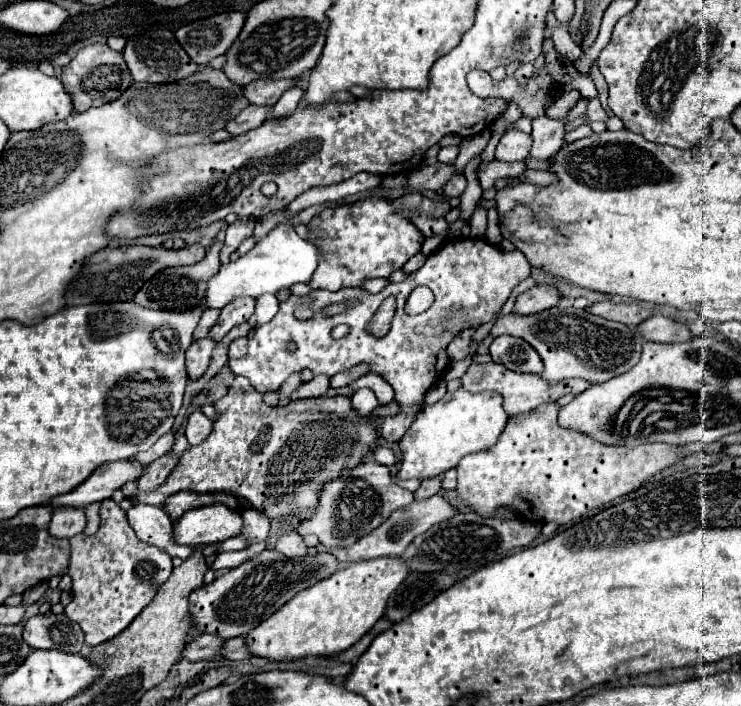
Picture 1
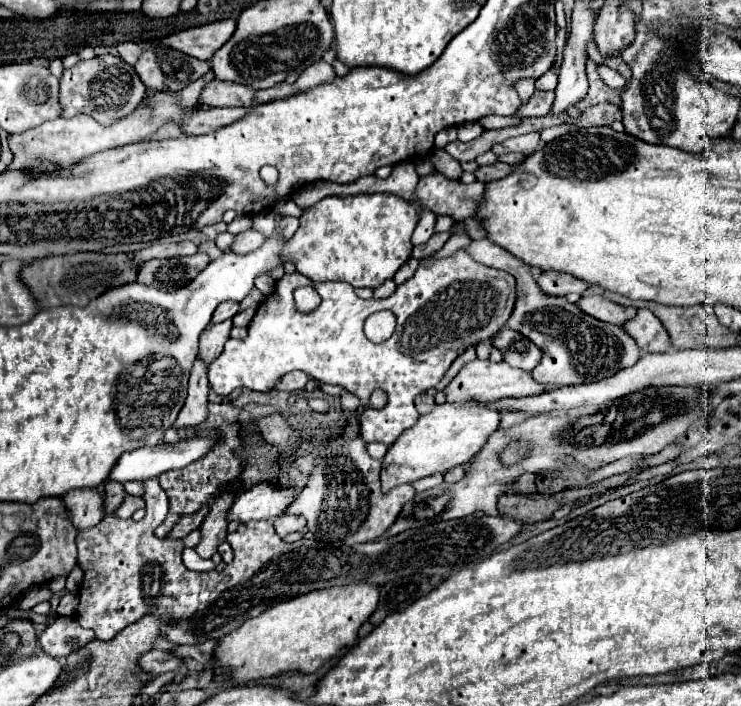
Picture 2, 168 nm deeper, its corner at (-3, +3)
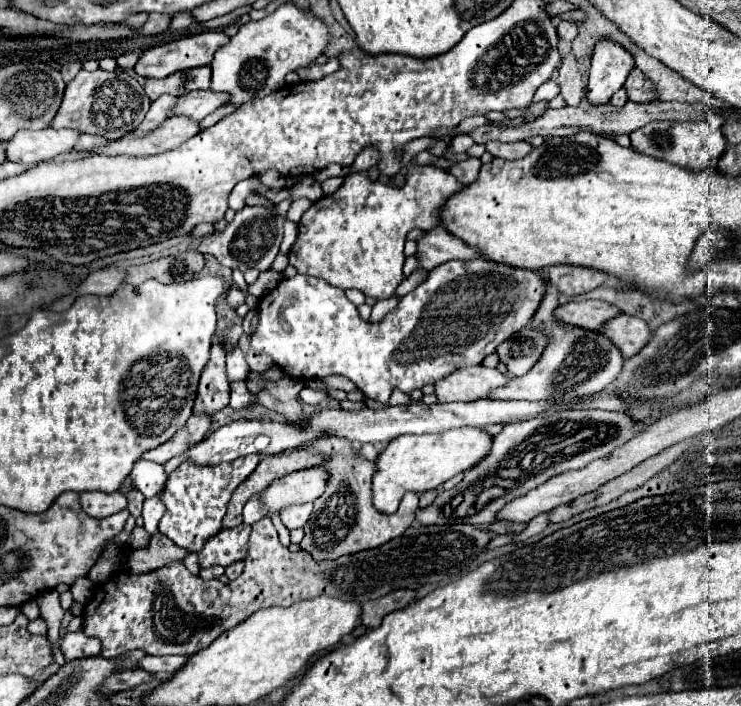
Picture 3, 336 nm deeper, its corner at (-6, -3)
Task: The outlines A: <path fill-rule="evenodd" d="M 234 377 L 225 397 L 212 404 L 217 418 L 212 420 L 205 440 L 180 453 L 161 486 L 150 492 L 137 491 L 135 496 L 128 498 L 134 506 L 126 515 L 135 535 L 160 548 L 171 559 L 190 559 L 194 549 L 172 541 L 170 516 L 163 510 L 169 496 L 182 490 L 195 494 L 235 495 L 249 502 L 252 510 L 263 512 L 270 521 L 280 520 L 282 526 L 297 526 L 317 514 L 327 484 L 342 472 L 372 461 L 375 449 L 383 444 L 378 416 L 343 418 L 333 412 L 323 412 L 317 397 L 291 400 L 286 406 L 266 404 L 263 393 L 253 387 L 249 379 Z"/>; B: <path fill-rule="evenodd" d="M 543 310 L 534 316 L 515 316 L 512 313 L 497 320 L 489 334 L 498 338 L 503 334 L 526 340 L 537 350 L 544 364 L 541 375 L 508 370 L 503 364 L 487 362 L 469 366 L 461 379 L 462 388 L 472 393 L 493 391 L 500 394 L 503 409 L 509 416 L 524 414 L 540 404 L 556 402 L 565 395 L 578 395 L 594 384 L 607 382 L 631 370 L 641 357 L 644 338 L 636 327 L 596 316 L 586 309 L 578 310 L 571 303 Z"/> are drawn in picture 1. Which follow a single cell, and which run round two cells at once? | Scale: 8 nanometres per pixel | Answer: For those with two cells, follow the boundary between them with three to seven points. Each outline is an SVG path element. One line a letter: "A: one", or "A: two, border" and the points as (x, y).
A: two, border (134, 505), (136, 503), (146, 503), (162, 507)
B: two, border (539, 375), (550, 381), (581, 377), (594, 383)

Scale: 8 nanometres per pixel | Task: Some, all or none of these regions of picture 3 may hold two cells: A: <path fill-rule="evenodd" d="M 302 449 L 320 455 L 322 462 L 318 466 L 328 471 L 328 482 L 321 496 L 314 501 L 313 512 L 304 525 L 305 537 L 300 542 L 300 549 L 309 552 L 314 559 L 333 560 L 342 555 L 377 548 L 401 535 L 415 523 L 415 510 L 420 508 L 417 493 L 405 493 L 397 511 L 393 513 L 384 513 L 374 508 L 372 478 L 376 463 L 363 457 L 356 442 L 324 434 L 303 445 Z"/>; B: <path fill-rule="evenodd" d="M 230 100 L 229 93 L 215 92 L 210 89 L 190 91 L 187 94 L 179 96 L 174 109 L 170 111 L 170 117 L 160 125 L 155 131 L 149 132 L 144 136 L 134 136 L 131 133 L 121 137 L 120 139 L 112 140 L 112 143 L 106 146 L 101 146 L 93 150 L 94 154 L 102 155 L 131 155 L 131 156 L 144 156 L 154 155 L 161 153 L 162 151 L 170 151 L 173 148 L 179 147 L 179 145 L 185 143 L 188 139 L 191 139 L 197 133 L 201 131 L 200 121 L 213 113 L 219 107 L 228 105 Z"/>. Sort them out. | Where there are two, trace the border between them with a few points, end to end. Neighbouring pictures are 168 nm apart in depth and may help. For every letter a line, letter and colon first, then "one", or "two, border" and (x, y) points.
A: one
B: two, border (170, 116), (175, 114), (184, 115), (199, 121)

